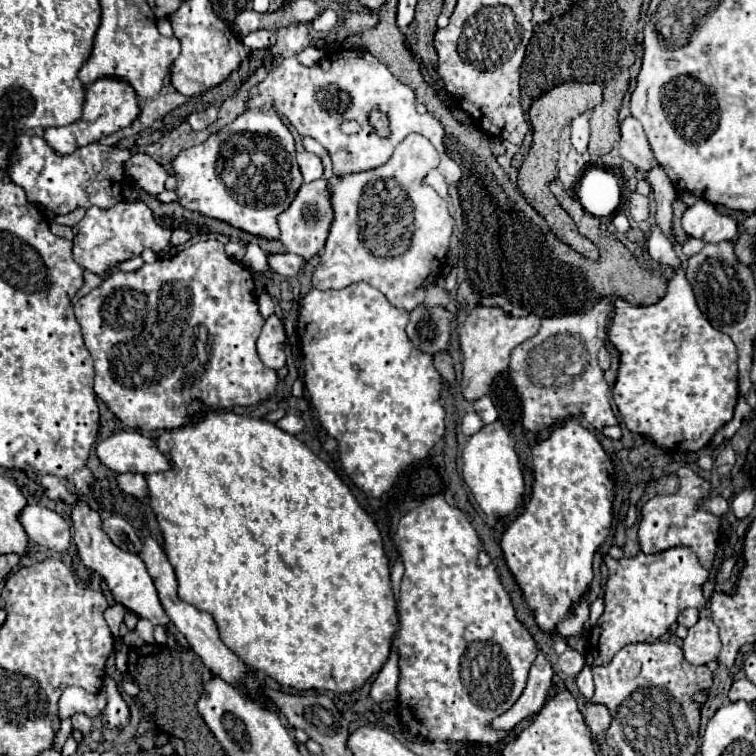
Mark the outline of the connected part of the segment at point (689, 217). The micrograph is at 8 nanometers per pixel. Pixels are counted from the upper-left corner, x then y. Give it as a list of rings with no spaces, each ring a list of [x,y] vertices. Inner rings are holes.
[[[696,202],[686,210],[682,216],[682,228],[686,234],[700,238],[706,244],[738,238],[738,224],[708,202]]]

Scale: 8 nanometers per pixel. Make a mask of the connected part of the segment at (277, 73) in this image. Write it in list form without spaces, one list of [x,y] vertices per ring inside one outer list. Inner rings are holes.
[[[342,50],[336,54],[326,56],[318,68],[306,68],[296,58],[286,58],[278,64],[272,72],[268,72],[266,80],[252,88],[250,106],[258,108],[272,108],[276,106],[282,116],[290,120],[300,136],[312,136],[324,148],[328,148],[334,174],[338,178],[354,172],[374,170],[386,164],[394,152],[394,148],[412,132],[424,134],[440,154],[440,174],[446,178],[448,184],[460,180],[462,170],[460,166],[446,154],[444,148],[444,130],[442,124],[432,114],[418,114],[414,90],[402,84],[384,62],[372,56],[368,50]],[[372,110],[380,110],[388,116],[390,136],[380,138],[374,126],[368,120]],[[342,120],[356,120],[362,130],[354,136],[346,136],[340,132]]]

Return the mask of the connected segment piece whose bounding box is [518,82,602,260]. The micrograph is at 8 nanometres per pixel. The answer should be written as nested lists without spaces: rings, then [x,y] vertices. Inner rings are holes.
[[[568,82],[562,86],[556,86],[554,90],[542,94],[538,100],[534,100],[534,104],[530,106],[530,122],[532,122],[532,130],[534,130],[534,140],[532,140],[532,148],[524,160],[524,164],[518,170],[518,190],[522,192],[522,196],[526,198],[526,202],[540,214],[546,218],[546,222],[550,224],[552,232],[566,242],[570,248],[574,248],[576,252],[580,252],[582,256],[596,260],[598,258],[598,248],[578,232],[574,220],[568,216],[568,212],[558,204],[558,200],[554,198],[554,194],[550,192],[548,184],[556,178],[558,168],[558,138],[560,138],[560,130],[570,124],[576,116],[596,108],[602,102],[602,88],[598,84],[580,84],[580,82]]]

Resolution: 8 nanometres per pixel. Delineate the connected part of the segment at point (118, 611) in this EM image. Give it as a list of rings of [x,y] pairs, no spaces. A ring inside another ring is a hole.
[[[112,604],[112,606],[106,608],[104,618],[106,618],[106,624],[110,626],[110,630],[112,630],[114,634],[118,634],[120,624],[124,622],[124,614],[126,614],[126,608],[124,608],[122,604]]]

